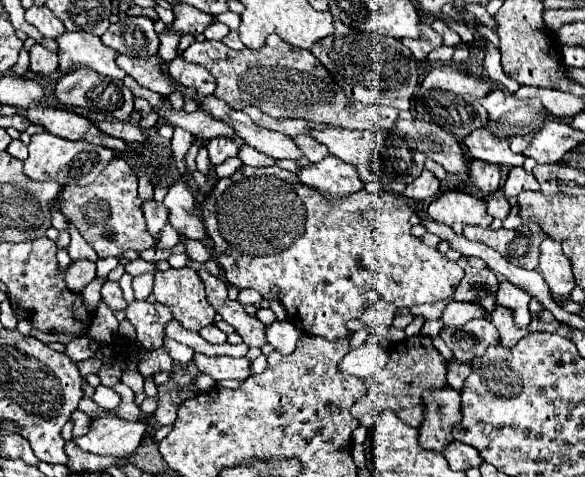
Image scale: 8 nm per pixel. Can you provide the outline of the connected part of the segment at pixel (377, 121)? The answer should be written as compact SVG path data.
M270 35L262 49L242 51L234 51L222 41L196 41L182 53L182 57L188 63L202 65L212 73L218 83L214 95L226 101L226 105L232 109L254 105L262 113L276 119L300 117L309 122L340 125L344 129L368 130L373 133L390 133L399 116L398 110L393 107L350 101L308 49L292 47L278 35Z

